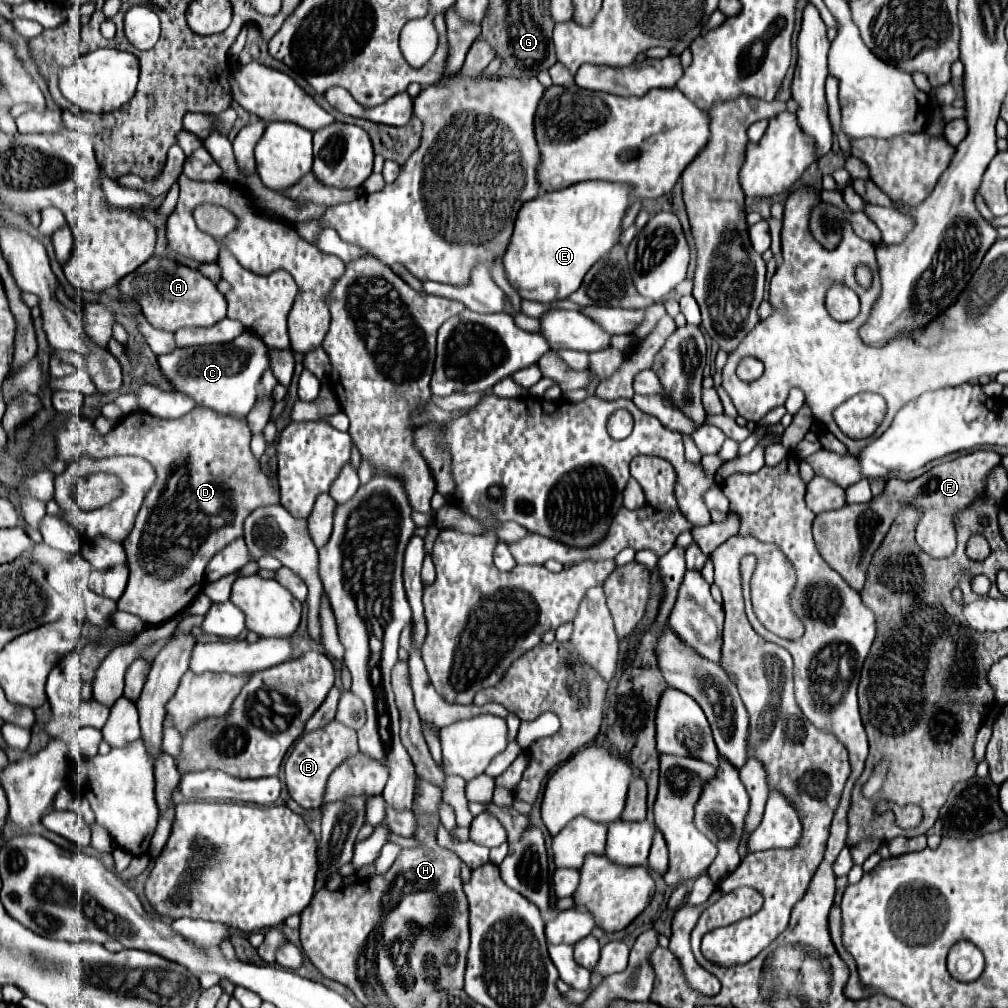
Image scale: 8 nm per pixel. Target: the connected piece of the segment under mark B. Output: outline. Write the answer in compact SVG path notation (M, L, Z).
M337 719L329 721L321 731L311 731L309 735L301 735L297 743L291 747L289 757L285 761L285 783L293 801L297 801L305 809L319 809L321 799L325 795L325 783L333 769L341 765L347 757L355 755L357 747L357 733Z

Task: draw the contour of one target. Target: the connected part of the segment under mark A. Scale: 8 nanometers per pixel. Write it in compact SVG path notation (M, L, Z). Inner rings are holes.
M151 257L119 283L121 293L133 295L143 315L155 329L177 331L181 327L211 327L227 317L227 299L201 271L175 263L167 257Z

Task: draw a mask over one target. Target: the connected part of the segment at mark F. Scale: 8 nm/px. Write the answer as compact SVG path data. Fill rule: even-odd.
M979 449L967 455L961 455L953 461L941 463L935 469L923 473L913 481L889 479L879 497L873 497L863 505L845 505L837 511L819 513L813 521L813 539L817 543L823 559L843 575L843 579L855 589L861 591L865 583L865 571L871 563L875 549L881 545L889 527L893 525L899 509L905 503L911 503L923 509L923 516L916 528L917 544L931 557L949 557L955 551L957 533L955 533L955 515L963 511L977 499L985 499L983 477L989 477L989 471L999 465L999 455L995 451Z

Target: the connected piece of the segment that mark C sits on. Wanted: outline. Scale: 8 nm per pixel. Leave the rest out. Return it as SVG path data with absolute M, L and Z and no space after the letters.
M245 331L237 339L223 345L177 347L171 353L157 357L161 373L169 379L175 391L191 397L197 407L207 407L219 415L247 417L257 399L257 385L265 369L269 369L265 343Z

